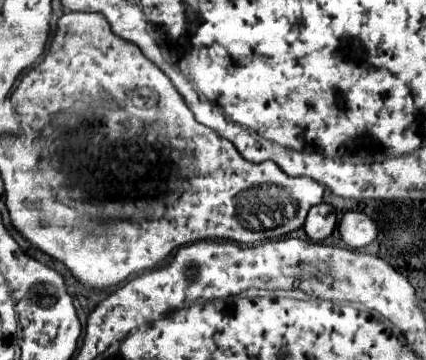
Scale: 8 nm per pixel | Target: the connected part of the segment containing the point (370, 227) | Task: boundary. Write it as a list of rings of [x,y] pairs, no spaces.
[[[349,211],[339,219],[339,233],[349,247],[361,249],[377,237],[377,225],[365,213]]]

